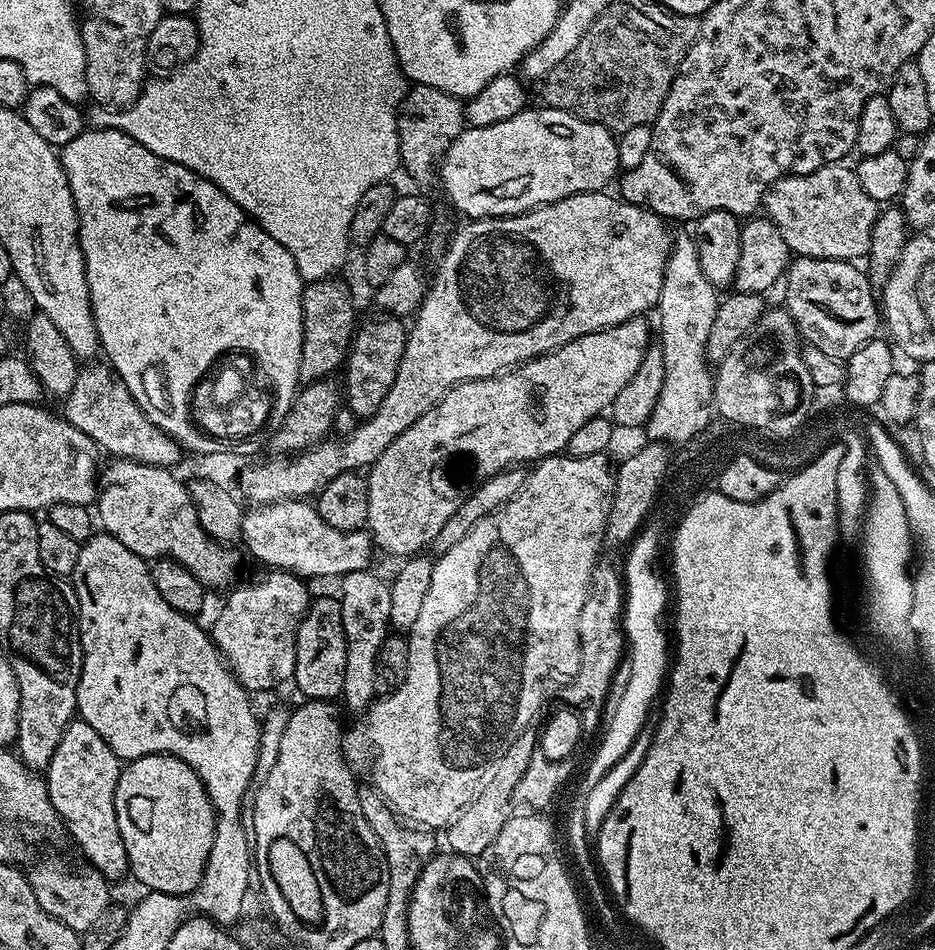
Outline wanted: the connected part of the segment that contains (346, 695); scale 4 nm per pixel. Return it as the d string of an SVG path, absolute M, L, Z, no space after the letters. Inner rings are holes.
M375 571L351 572L339 577L340 592L338 599L342 610L342 630L346 634L346 678L344 679L344 691L342 701L352 712L367 713L378 696L376 683L376 663L378 662L378 650L382 650L382 642L390 635L390 590L385 581L380 581L375 576Z

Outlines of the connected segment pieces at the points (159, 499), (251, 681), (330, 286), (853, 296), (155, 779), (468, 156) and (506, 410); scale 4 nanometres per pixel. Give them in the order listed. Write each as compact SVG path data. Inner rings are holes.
M112 458L107 462L109 464L105 468L103 465L98 476L98 495L94 505L99 527L101 524L107 535L118 538L126 550L134 550L134 554L149 562L161 558L177 560L194 574L194 578L198 578L205 590L228 590L237 583L239 558L231 552L231 547L212 540L206 530L202 530L188 484L180 481L175 471L123 458Z
M272 570L261 580L256 580L253 584L246 584L242 588L236 586L227 593L228 601L224 604L224 609L216 616L216 621L210 627L210 635L216 643L216 649L232 675L243 688L249 693L268 692L271 688L276 688L279 684L291 681L294 677L294 666L296 665L296 635L298 626L302 622L304 615L308 613L310 595L308 588L301 577L283 570Z
M329 278L309 283L302 298L304 315L304 333L302 334L302 362L300 363L301 381L327 380L345 367L348 350L352 347L352 338L358 327L356 304L352 301L352 292L340 281Z
M796 256L789 263L782 284L783 303L801 337L809 345L841 362L849 360L867 340L873 339L877 335L876 327L882 324L877 293L867 275L856 268L859 267L847 260Z
M150 754L137 760L127 761L127 763L121 767L118 786L114 790L114 810L118 814L118 834L122 834L122 842L126 846L128 867L131 875L133 877L136 875L137 882L145 884L148 888L153 888L153 890L148 889L153 893L163 894L168 898L184 896L188 892L193 892L206 870L206 862L210 858L210 846L214 846L214 838L216 837L216 812L212 809L212 800L209 798L206 789L204 789L204 783L198 778L196 771L186 762L182 762L173 756Z
M529 106L514 114L514 118L506 118L506 122L494 122L494 126L465 127L439 161L438 176L440 172L440 184L445 194L464 218L518 216L574 194L605 191L609 187L607 184L612 179L613 183L621 171L620 148L616 140L606 126L583 120L566 110Z
M633 318L613 328L598 330L594 334L586 334L566 346L555 348L544 356L527 360L524 364L511 370L505 370L498 376L491 376L485 380L467 380L448 389L444 393L444 397L436 401L431 410L422 414L422 418L418 418L418 422L414 422L414 426L402 430L402 434L398 434L398 438L394 438L394 442L390 442L390 446L386 446L386 450L382 450L380 457L367 469L368 522L366 528L367 531L372 533L373 545L379 551L381 548L382 551L389 552L392 556L400 556L399 558L423 553L431 545L433 538L438 534L438 530L442 530L442 526L446 526L446 522L454 514L456 505L472 491L477 482L485 480L487 476L504 472L510 467L527 465L527 460L539 462L545 456L563 453L567 449L571 436L583 424L590 422L590 418L599 416L605 410L611 409L614 398L618 398L618 390L622 390L622 386L626 386L626 382L630 382L630 378L634 376L634 370L638 370L638 366L642 364L642 358L648 347L650 347L650 340L648 340L647 322L644 321L644 318Z

